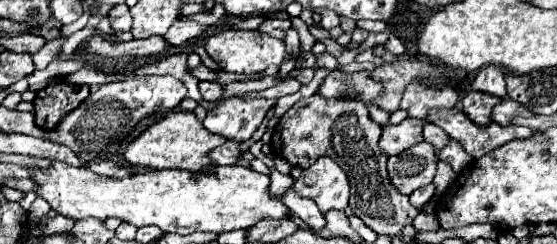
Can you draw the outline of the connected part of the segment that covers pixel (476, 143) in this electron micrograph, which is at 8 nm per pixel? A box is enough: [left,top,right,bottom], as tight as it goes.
[426,108,532,160]

